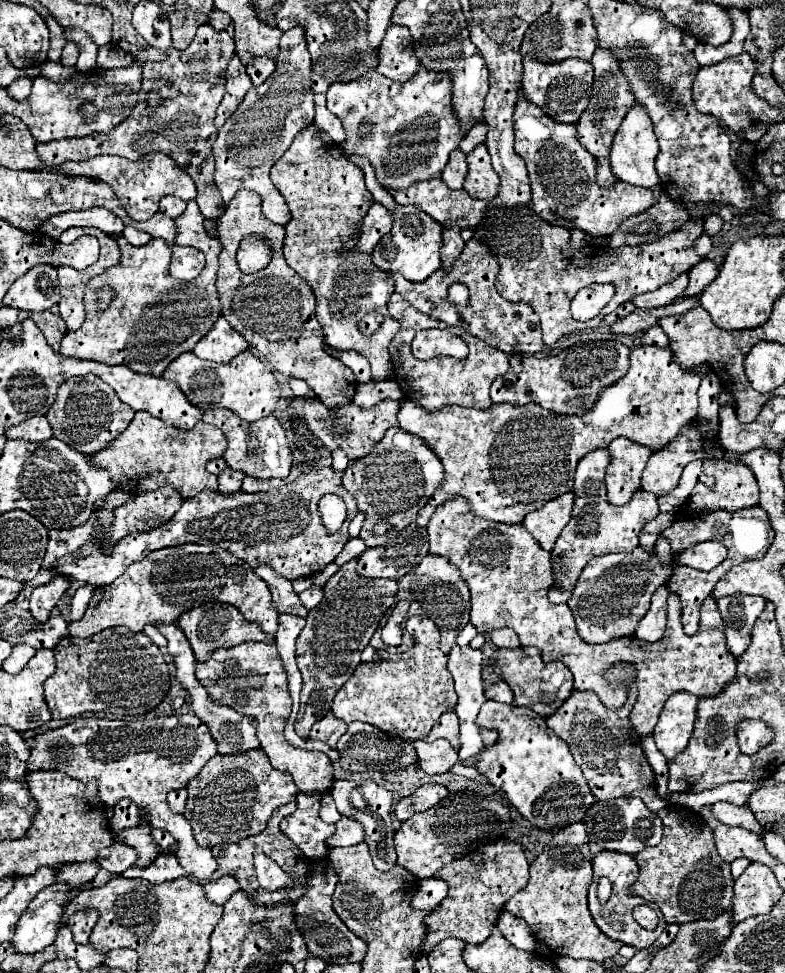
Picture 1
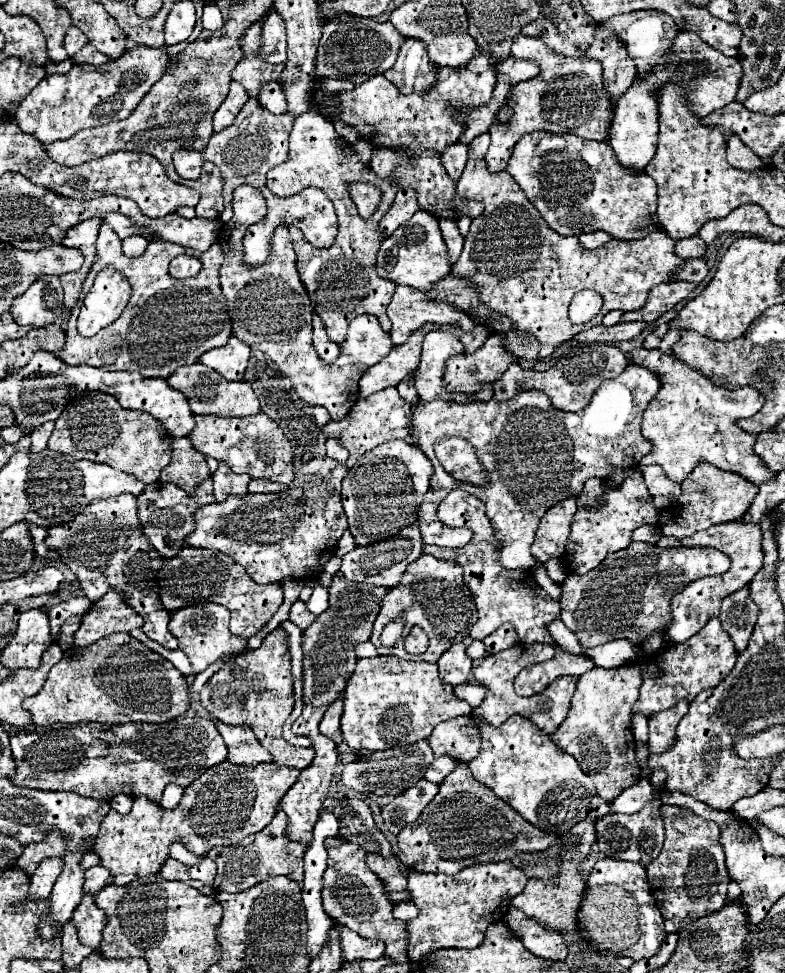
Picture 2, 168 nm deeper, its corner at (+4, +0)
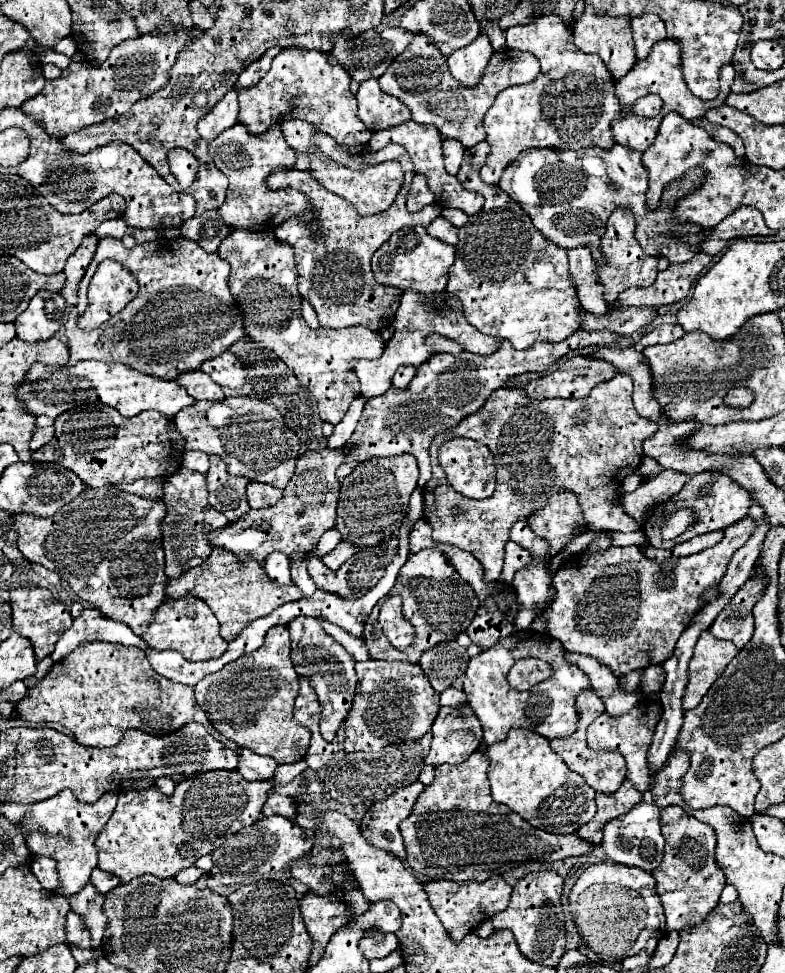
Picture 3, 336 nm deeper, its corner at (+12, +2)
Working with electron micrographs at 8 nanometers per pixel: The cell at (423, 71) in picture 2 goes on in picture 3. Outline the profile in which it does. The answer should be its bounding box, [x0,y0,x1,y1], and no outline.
[378,34,540,148]

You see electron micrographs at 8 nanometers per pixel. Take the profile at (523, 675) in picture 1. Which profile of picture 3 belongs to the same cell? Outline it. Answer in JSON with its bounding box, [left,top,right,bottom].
[464,630,590,744]

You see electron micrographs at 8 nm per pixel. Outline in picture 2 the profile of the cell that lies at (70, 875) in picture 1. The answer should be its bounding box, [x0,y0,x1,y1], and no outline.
[84,866,114,894]

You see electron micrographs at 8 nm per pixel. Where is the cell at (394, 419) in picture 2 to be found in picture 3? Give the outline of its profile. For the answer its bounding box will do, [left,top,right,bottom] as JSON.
[338,330,618,486]

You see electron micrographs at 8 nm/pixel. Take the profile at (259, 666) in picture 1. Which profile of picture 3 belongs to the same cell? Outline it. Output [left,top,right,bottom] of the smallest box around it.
[194,626,310,764]

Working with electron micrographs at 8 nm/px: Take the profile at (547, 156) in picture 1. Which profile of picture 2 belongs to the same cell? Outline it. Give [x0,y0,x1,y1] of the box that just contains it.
[506,132,662,240]

